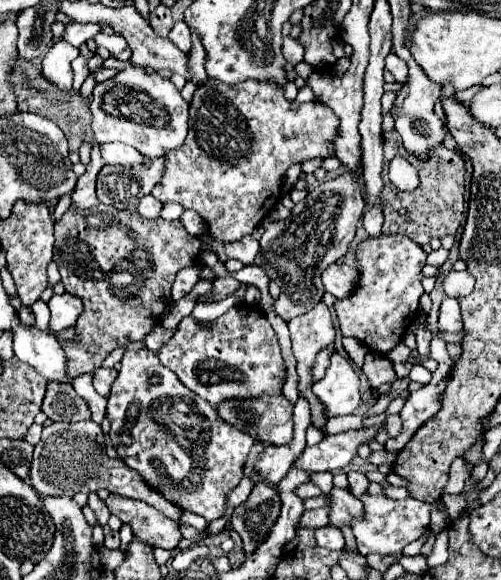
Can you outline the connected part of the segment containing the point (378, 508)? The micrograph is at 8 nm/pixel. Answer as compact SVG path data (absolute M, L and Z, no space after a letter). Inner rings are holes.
M367 495L361 499L365 505L365 517L361 521L353 521L351 529L353 535L357 539L359 551L361 555L367 556L369 553L381 553L381 555L392 555L395 557L402 556L405 545L409 545L411 541L419 539L423 535L423 531L427 529L429 523L429 515L433 509L445 509L445 505L441 503L425 503L419 499L403 499L403 501L393 501L387 497L375 497L375 495Z

